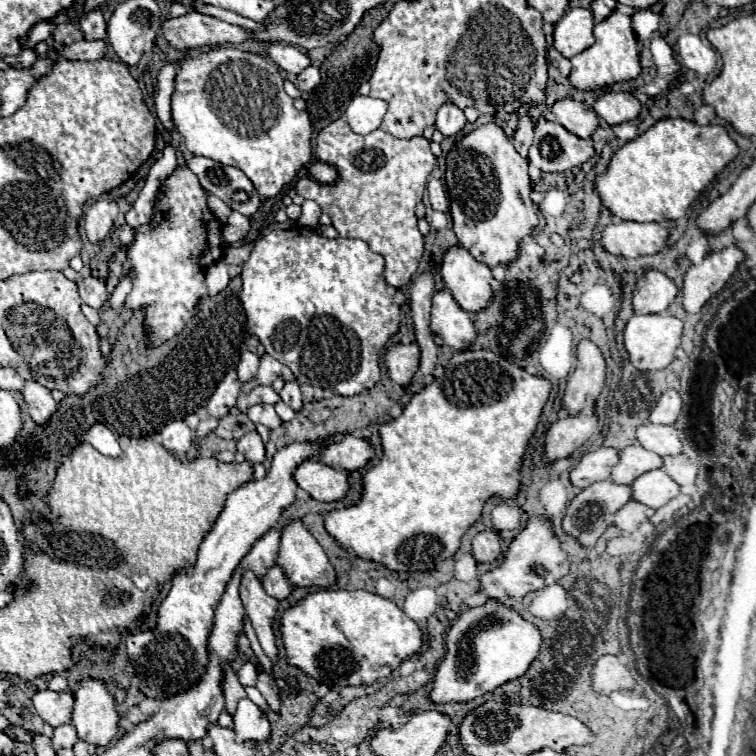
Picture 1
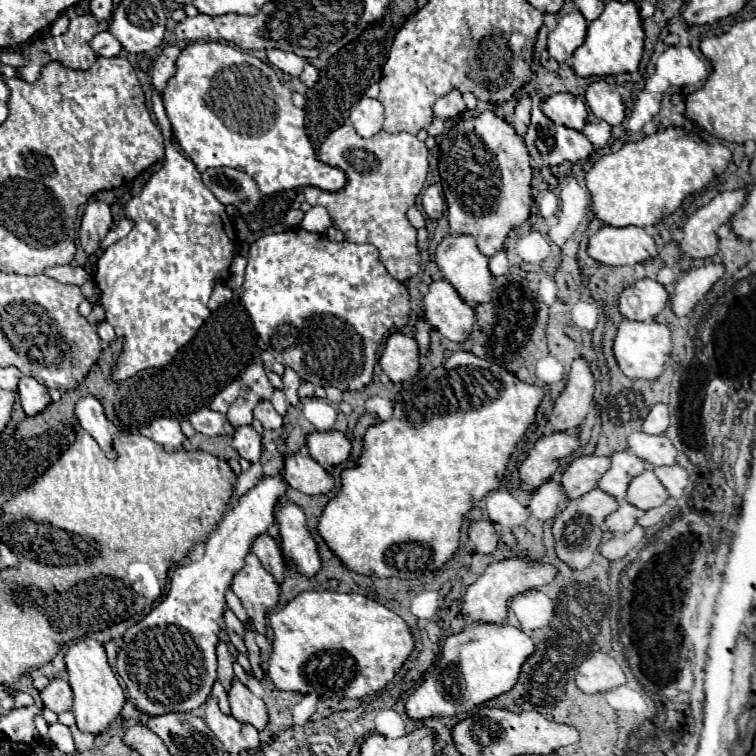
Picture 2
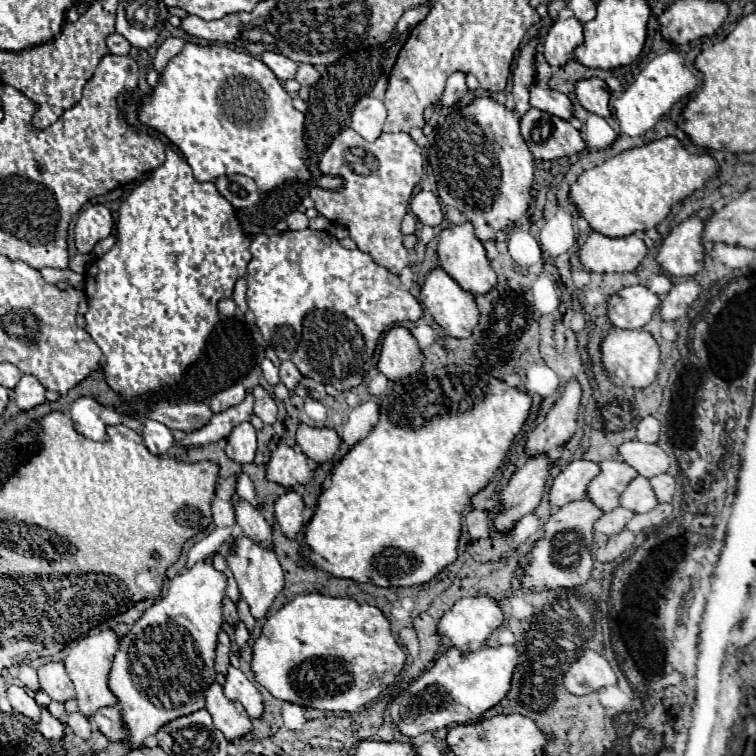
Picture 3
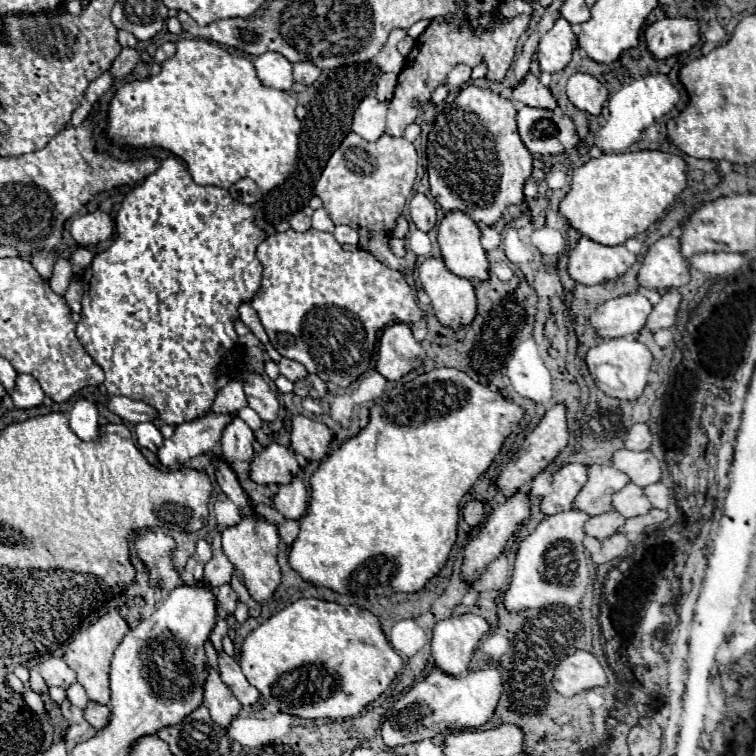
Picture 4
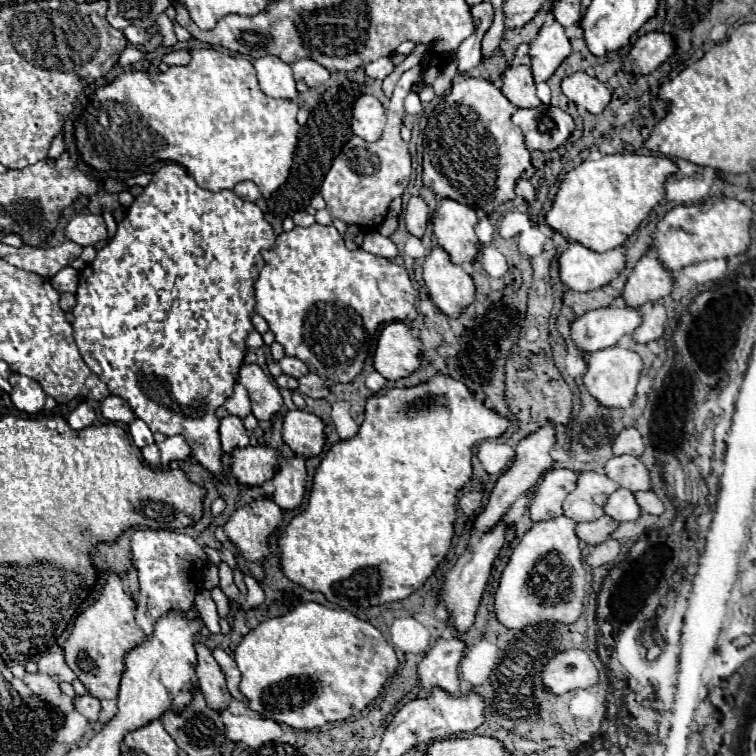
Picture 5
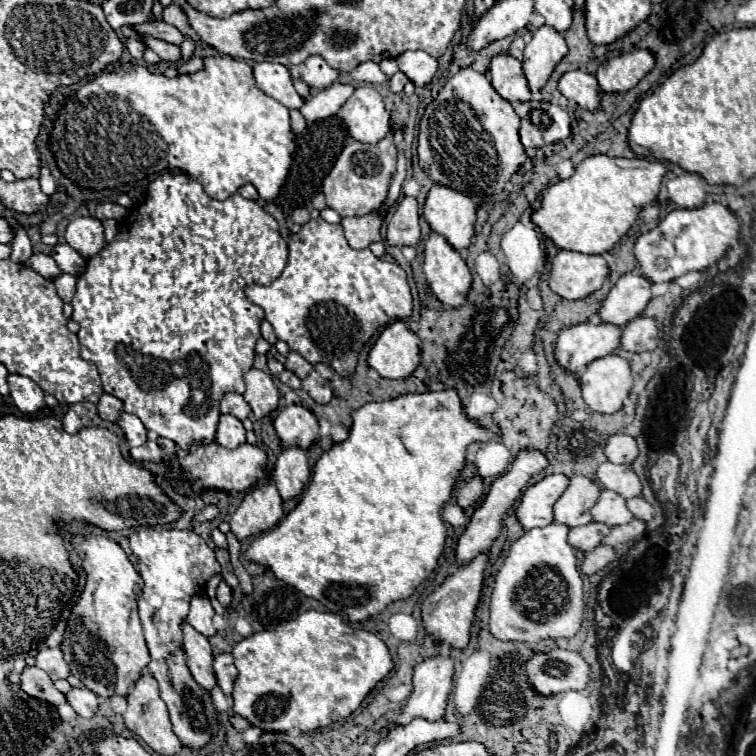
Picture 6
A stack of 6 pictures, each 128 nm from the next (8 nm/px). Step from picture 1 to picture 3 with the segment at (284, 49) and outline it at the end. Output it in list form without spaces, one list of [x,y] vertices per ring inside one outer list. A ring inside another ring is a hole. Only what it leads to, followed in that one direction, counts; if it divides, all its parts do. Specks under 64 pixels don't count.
[[[264,52],[264,54],[262,54],[262,62],[264,62],[264,64],[276,74],[276,78],[282,80],[282,82],[292,80],[294,74],[296,74],[296,68],[298,68],[296,62],[288,60],[286,56],[276,54],[276,52]]]

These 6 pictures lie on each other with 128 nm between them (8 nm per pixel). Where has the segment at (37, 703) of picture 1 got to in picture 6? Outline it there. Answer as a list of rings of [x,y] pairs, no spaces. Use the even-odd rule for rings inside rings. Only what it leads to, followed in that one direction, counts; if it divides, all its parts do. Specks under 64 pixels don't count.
[[[42,648],[36,656],[36,666],[42,668],[44,672],[48,672],[48,676],[52,680],[66,678],[70,674],[68,664],[64,662],[60,648]]]

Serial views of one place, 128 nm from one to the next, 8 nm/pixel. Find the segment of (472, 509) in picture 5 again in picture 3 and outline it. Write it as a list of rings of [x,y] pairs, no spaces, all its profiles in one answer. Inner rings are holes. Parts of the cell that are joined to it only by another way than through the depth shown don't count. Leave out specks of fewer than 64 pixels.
[[[470,510],[464,516],[464,522],[466,522],[466,530],[468,530],[472,540],[488,538],[488,534],[490,534],[490,516],[488,516],[488,512],[484,512],[484,510]]]

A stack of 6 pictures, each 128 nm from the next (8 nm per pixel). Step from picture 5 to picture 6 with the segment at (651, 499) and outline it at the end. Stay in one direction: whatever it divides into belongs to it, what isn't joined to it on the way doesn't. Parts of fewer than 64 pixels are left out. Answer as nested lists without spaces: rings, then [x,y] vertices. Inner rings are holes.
[[[642,496],[628,500],[628,502],[626,502],[626,506],[628,506],[628,510],[632,512],[632,516],[634,516],[634,518],[638,518],[638,520],[650,522],[650,520],[652,520],[652,516],[654,516],[654,508],[652,508],[652,506],[642,498]]]

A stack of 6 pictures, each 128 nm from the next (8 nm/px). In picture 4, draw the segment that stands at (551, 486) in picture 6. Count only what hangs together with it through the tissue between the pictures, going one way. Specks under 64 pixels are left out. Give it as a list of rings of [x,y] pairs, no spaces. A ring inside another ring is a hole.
[[[568,464],[554,472],[552,476],[552,492],[540,500],[540,512],[544,516],[552,516],[572,508],[572,502],[580,488],[586,482],[586,466],[582,464]]]

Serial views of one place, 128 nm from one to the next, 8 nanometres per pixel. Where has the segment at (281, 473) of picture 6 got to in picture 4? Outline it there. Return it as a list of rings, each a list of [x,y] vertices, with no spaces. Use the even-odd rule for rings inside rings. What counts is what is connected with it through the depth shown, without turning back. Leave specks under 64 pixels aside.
[[[294,476],[292,482],[278,486],[278,494],[274,496],[274,508],[286,518],[298,520],[300,516],[304,516],[308,508],[308,492],[300,476]]]

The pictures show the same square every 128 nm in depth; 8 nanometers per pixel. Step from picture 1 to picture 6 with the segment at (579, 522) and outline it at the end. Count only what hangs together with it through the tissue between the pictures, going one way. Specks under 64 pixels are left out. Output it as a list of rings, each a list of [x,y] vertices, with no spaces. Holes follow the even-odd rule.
[[[548,524],[544,528],[532,528],[522,534],[512,546],[496,574],[492,600],[490,600],[490,634],[504,642],[530,642],[536,644],[546,638],[572,638],[578,634],[582,620],[584,620],[584,590],[578,572],[578,592],[574,590],[576,584],[576,556],[574,548],[566,540],[568,526],[562,524]]]

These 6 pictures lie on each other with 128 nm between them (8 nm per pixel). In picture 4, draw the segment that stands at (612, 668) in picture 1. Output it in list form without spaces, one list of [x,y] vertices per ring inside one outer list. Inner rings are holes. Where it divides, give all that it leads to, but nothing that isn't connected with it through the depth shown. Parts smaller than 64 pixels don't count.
[[[576,650],[566,656],[554,670],[552,686],[562,696],[574,696],[582,690],[604,686],[606,674],[600,662],[586,650]]]

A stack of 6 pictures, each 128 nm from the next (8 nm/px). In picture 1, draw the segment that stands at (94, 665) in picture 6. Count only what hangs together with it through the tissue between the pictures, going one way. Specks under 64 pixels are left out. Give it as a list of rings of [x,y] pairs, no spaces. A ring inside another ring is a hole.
[[[96,676],[82,678],[74,690],[74,700],[72,724],[78,738],[94,746],[108,746],[118,734],[120,714],[106,682]]]

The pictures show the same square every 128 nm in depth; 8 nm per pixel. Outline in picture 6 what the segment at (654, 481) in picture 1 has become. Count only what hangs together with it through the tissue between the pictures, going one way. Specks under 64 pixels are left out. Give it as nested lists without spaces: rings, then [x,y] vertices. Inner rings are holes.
[[[602,490],[598,502],[590,510],[590,516],[594,522],[608,524],[608,526],[628,524],[632,520],[632,514],[626,508],[626,500],[612,490]]]

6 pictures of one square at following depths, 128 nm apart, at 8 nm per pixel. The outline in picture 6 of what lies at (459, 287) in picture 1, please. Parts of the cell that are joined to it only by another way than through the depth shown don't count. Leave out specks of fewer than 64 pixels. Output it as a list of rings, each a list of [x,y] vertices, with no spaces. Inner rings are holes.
[[[434,184],[424,204],[424,218],[430,228],[442,234],[452,248],[462,250],[470,246],[474,236],[474,200],[458,190]]]

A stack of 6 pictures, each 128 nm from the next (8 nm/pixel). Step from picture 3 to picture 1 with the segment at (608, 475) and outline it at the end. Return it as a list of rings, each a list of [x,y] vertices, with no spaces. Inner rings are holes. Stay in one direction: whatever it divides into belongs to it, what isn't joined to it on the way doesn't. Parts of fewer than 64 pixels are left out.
[[[632,444],[624,450],[620,450],[620,460],[612,468],[610,480],[614,484],[632,484],[638,476],[642,476],[648,470],[656,470],[662,466],[662,458],[654,452],[648,452],[640,448],[640,444]]]

